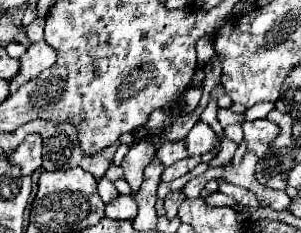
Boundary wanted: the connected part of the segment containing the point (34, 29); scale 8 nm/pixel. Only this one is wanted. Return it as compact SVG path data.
M35 19L31 25L23 27L29 43L39 43L43 39L43 27L45 27L45 19Z

